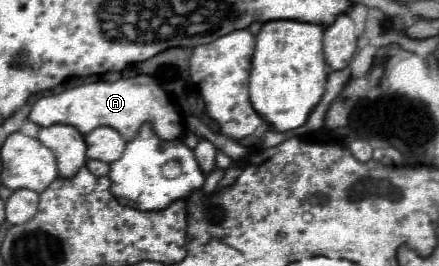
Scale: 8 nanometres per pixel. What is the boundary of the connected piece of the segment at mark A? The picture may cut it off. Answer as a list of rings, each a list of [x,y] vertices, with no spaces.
[[[139,74],[133,78],[121,78],[117,82],[89,82],[75,88],[67,88],[59,94],[41,96],[29,112],[29,120],[39,126],[51,124],[71,124],[81,134],[89,134],[93,128],[111,126],[115,128],[127,142],[137,136],[141,124],[153,124],[153,132],[161,136],[161,140],[179,140],[183,134],[181,116],[173,106],[167,92],[157,84],[157,80],[149,74]]]

